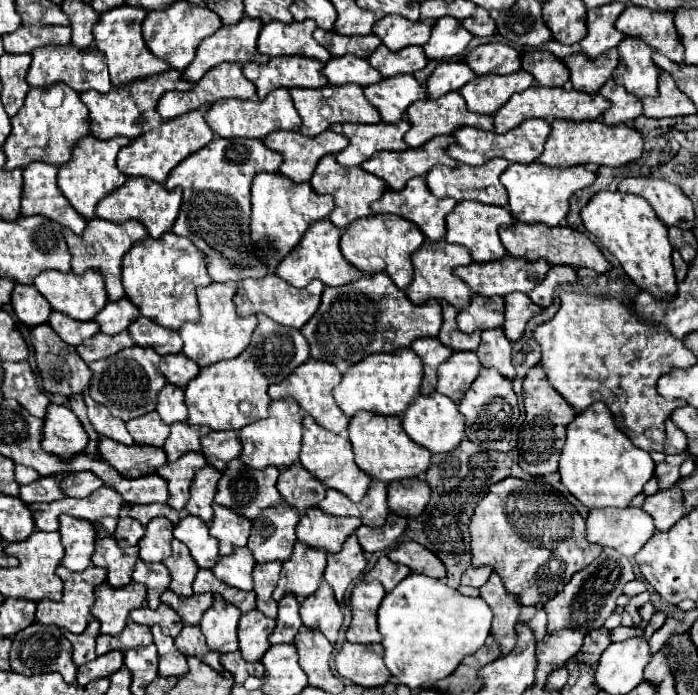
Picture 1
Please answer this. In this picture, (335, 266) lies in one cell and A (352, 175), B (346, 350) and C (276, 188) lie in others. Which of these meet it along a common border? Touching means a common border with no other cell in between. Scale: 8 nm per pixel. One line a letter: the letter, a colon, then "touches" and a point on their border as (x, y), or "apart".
A: touches (334, 224)
B: touches (348, 283)
C: touches (299, 240)

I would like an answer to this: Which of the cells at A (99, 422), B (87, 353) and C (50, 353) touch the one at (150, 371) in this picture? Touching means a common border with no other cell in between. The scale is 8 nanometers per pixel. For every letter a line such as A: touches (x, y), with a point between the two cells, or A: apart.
A: touches (105, 407)
B: touches (112, 355)
C: touches (90, 377)

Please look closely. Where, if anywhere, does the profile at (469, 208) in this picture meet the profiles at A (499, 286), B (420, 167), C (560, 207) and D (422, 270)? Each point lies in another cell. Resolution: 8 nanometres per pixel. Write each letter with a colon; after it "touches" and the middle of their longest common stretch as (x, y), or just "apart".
A: touches (489, 261)
B: apart
C: touches (510, 213)
D: touches (461, 245)

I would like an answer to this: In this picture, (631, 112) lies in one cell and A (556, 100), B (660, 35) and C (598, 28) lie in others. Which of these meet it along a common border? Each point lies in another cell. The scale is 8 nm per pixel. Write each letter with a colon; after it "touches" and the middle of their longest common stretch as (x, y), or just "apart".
A: touches (608, 100)
B: apart
C: apart

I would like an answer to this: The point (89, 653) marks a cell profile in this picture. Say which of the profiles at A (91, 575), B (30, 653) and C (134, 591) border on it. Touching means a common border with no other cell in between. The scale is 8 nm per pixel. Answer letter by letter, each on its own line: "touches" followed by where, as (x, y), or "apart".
A: touches (83, 630)
B: touches (72, 648)
C: touches (97, 621)

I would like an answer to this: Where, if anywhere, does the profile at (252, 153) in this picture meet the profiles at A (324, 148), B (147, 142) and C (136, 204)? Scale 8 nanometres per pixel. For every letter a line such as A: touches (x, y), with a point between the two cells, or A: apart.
A: touches (276, 152)
B: touches (194, 152)
C: touches (179, 206)

